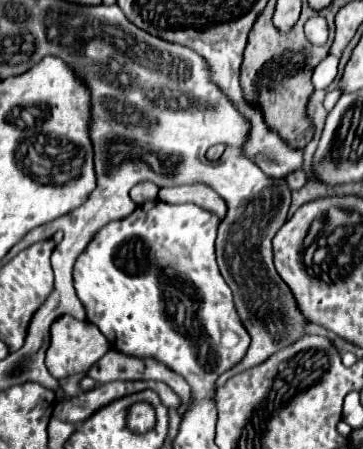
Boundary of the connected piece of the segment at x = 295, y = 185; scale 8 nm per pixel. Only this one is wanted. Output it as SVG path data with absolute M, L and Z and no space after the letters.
M297 169L297 171L289 173L289 175L285 175L285 177L283 177L283 181L287 183L289 191L291 191L291 193L295 193L295 191L299 191L301 187L305 187L305 185L309 183L309 177L307 177L307 173L305 173L303 169Z

